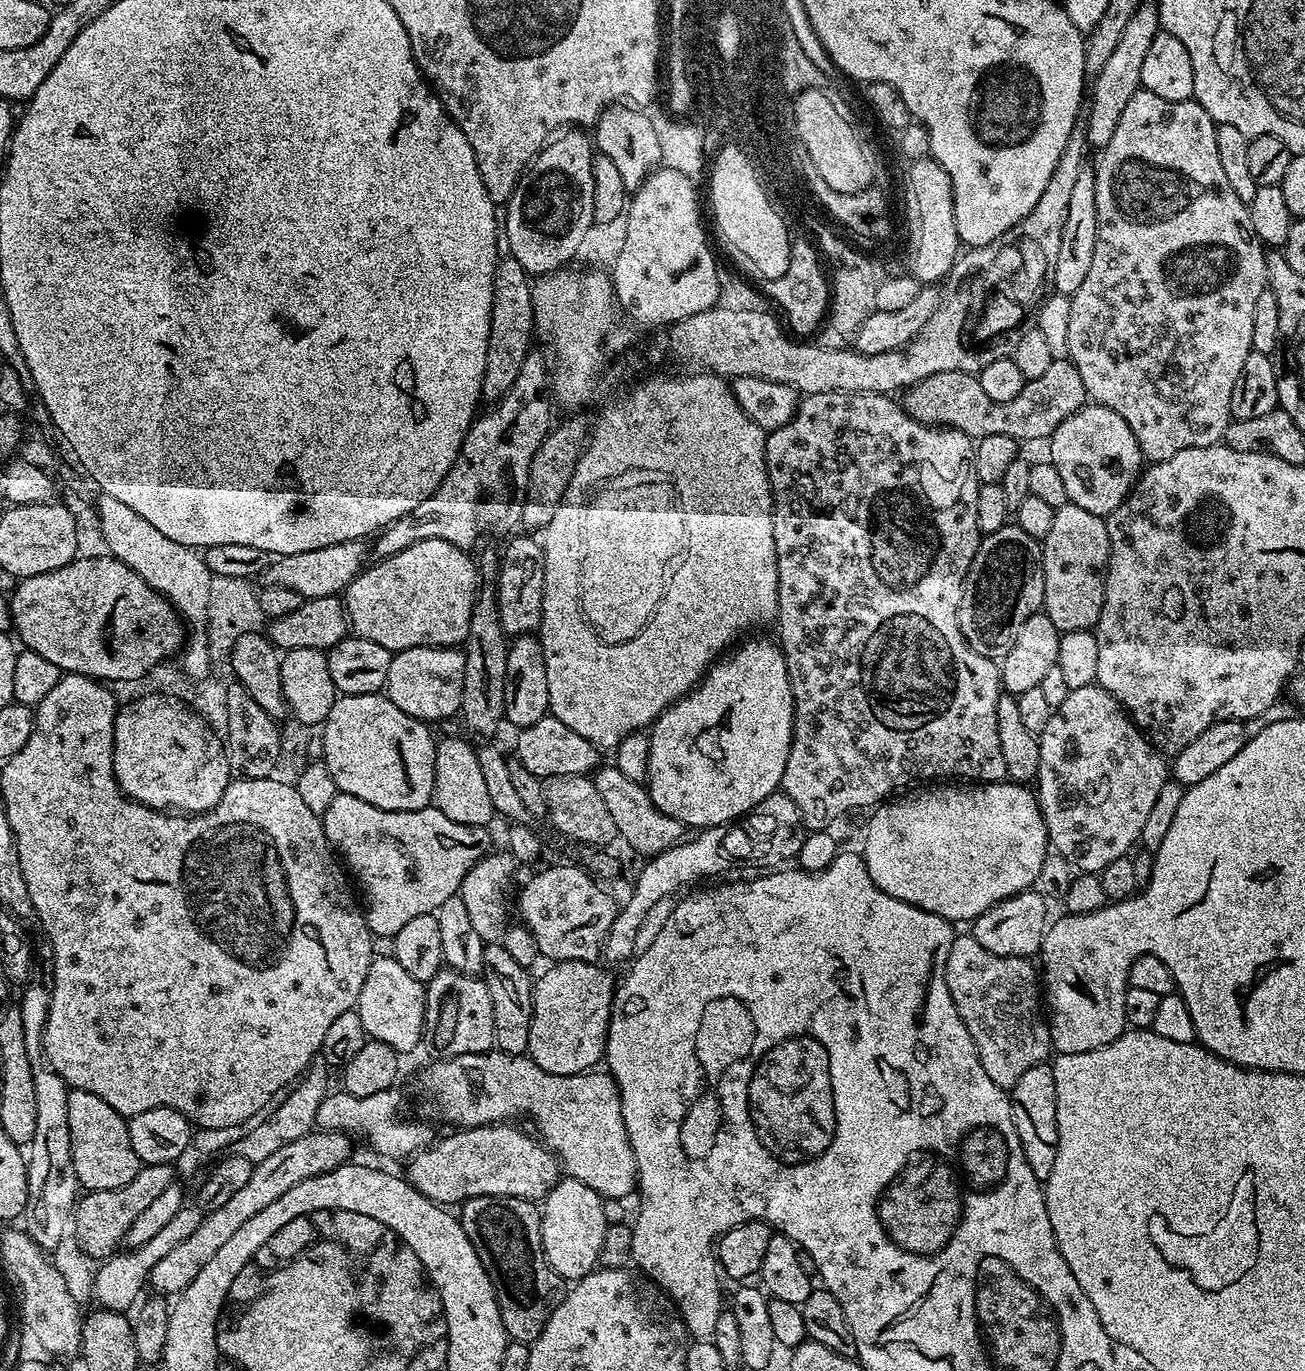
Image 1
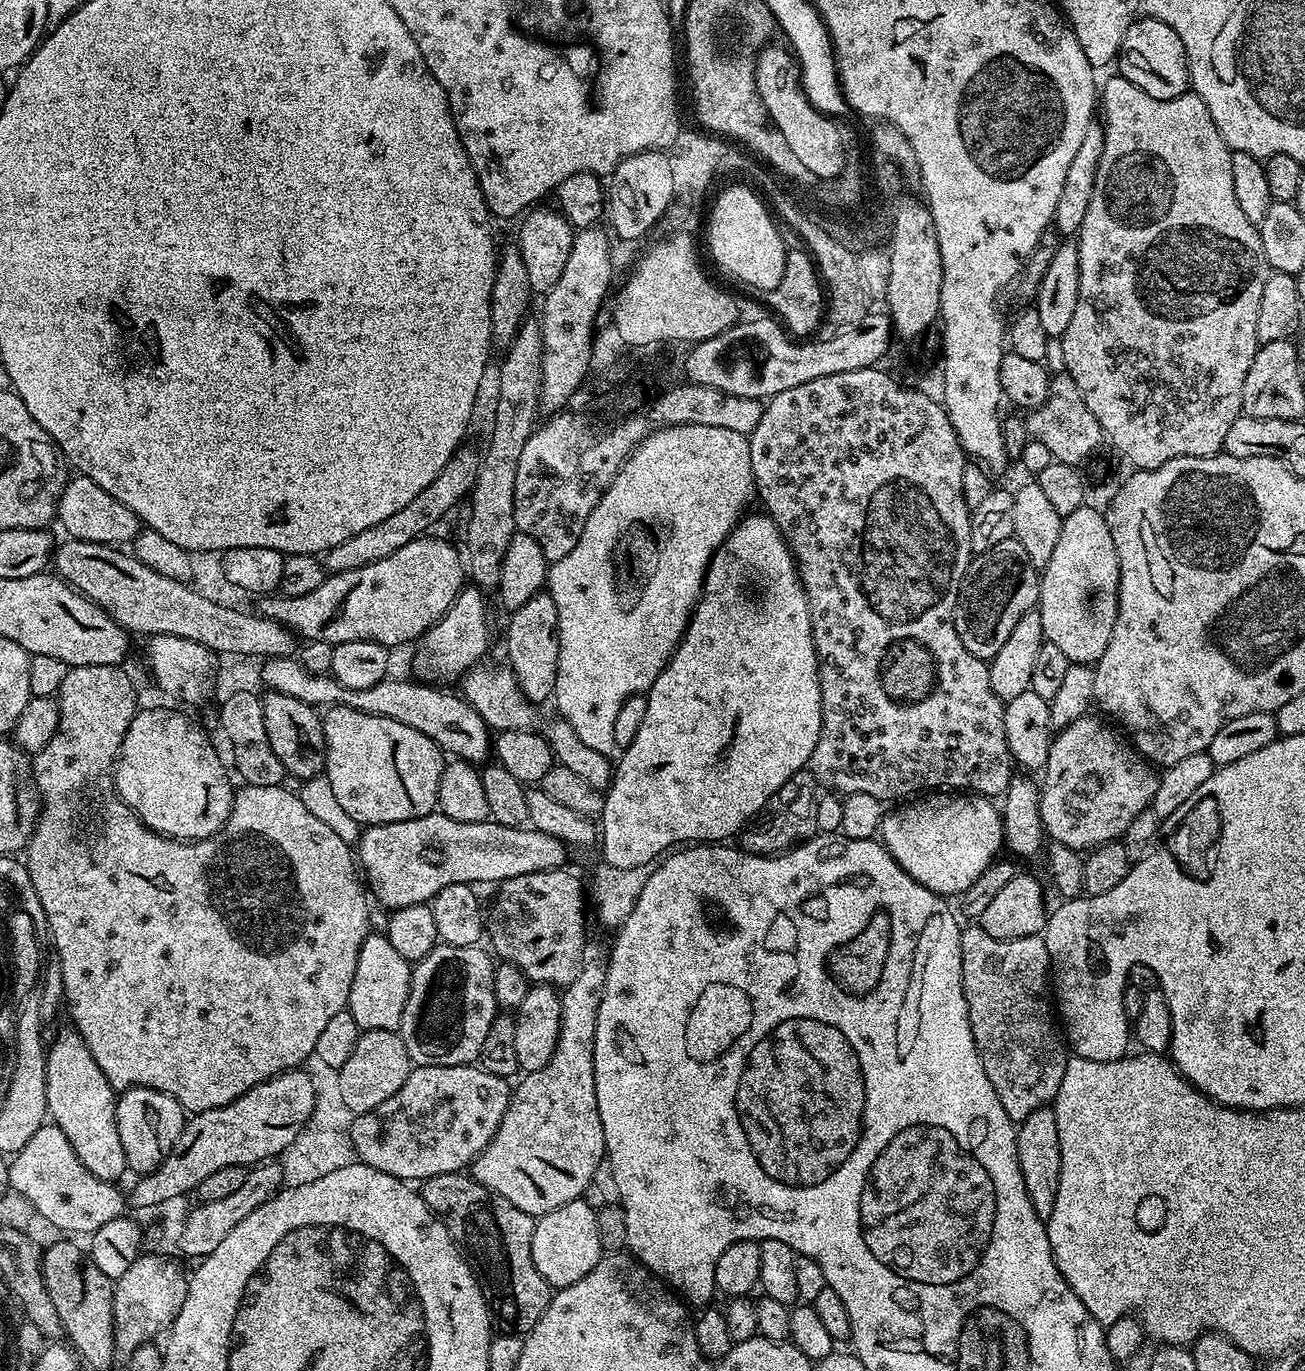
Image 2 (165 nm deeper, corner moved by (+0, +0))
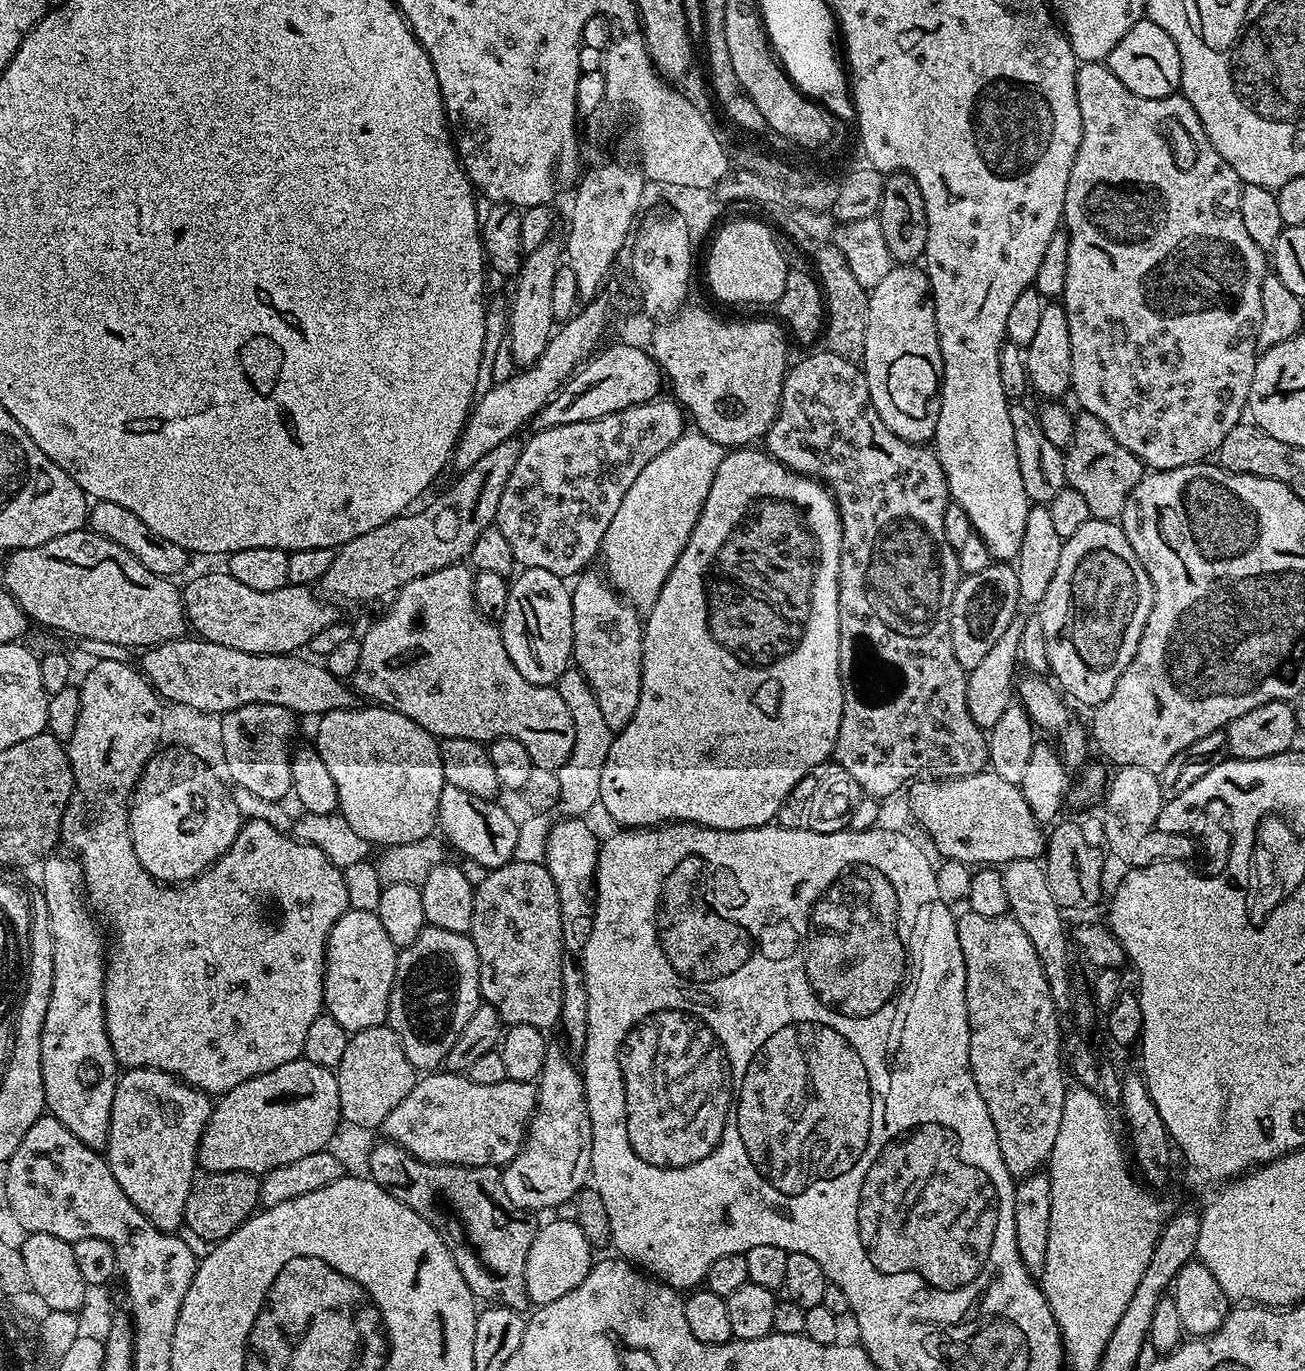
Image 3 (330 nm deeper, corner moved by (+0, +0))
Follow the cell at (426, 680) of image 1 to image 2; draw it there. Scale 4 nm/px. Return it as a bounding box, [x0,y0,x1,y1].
[416,587,492,678]

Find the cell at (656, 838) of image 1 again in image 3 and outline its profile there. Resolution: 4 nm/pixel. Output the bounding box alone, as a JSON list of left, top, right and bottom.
[354,562,574,772]

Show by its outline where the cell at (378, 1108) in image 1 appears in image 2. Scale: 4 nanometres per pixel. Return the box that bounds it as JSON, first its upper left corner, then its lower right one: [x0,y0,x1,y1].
[352,1066,510,1182]

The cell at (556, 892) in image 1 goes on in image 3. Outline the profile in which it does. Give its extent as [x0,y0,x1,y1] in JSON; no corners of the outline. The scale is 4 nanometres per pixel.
[471,859,566,1030]

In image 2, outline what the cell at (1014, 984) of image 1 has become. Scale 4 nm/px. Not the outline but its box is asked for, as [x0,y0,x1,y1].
[960,926,1070,1122]

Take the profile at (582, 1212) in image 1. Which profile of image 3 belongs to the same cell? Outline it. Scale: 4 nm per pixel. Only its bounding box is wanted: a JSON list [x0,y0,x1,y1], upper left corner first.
[526,1219,594,1305]

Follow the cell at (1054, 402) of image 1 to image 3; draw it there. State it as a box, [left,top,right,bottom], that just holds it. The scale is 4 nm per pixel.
[1063,411,1146,521]

